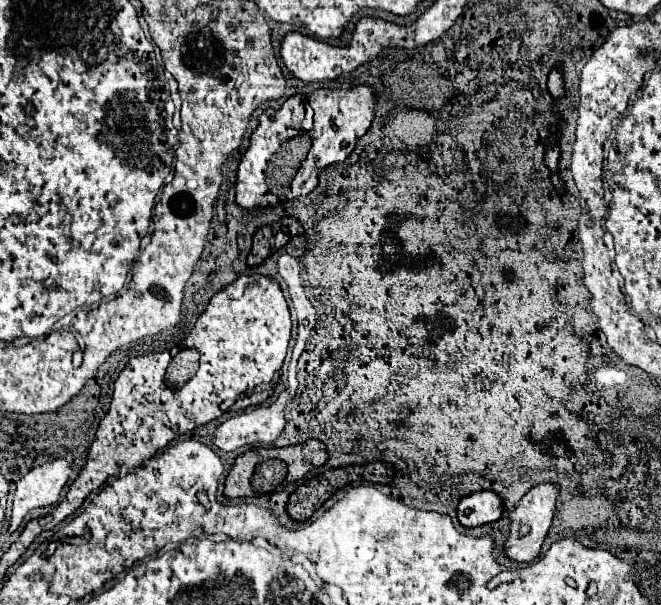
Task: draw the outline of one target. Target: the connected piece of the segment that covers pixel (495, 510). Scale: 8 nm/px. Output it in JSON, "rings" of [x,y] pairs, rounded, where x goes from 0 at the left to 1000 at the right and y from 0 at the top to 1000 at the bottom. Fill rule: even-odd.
{"rings":[[[723,812],[705,818],[693,831],[693,861],[702,871],[747,864],[756,855],[759,855],[759,825],[744,812]]]}

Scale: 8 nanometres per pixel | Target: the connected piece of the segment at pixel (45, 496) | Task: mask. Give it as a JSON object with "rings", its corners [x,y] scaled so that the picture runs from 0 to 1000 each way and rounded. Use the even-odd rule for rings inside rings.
{"rings":[[[85,759],[45,775],[45,782],[39,782],[24,798],[12,881],[21,881],[33,868],[42,845],[85,831],[94,805],[103,795],[103,785],[106,785],[106,772],[97,759]]]}

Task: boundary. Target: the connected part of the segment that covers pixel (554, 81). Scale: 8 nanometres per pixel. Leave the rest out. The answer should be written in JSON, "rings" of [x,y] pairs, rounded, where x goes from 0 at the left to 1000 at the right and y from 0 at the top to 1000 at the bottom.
{"rings":[[[838,114],[829,127],[829,147],[838,160],[850,160],[853,157],[853,134],[850,134],[850,117]]]}

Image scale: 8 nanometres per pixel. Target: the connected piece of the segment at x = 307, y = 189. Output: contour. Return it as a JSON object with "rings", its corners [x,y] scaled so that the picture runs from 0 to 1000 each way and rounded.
{"rings":[[[557,140],[533,144],[533,147],[481,147],[466,164],[466,174],[475,180],[475,213],[469,217],[472,226],[472,246],[460,266],[460,279],[448,286],[448,299],[442,299],[436,329],[448,329],[454,322],[466,322],[481,306],[481,286],[484,279],[517,269],[539,243],[539,233],[557,217],[563,197],[566,197],[566,150]]]}

